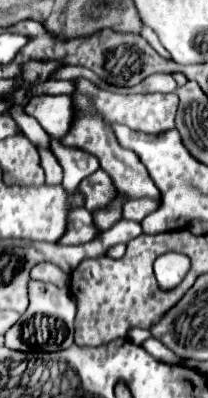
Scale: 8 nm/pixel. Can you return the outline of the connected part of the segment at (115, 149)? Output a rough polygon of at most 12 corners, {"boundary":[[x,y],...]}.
{"boundary":[[76,78],[74,122],[60,138],[94,154],[116,190],[158,198],[112,124],[160,134],[176,94],[114,94]]}

